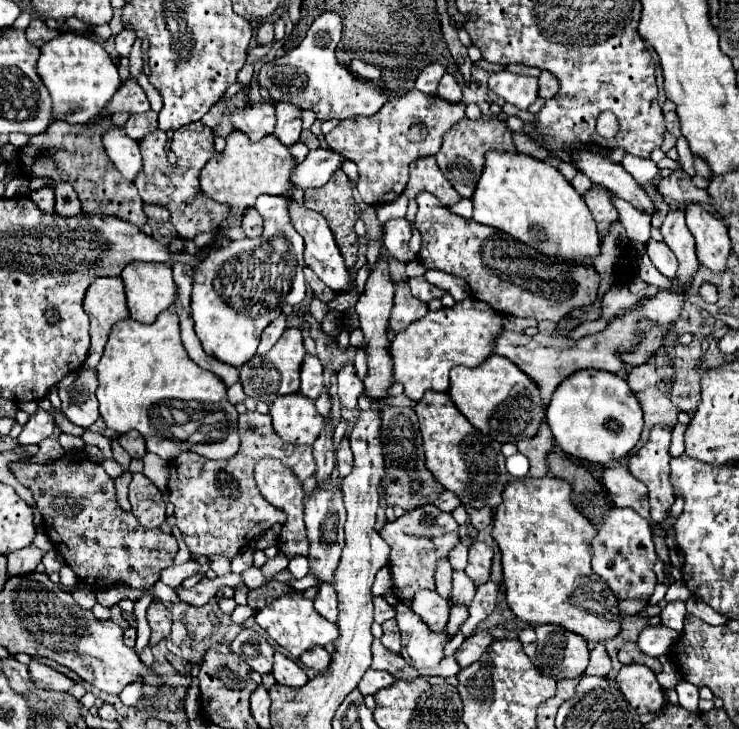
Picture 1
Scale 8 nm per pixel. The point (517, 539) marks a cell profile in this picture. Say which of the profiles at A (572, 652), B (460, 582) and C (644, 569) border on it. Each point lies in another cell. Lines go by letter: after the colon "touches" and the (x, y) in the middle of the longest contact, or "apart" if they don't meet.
A: touches (565, 629)
B: apart
C: touches (596, 572)

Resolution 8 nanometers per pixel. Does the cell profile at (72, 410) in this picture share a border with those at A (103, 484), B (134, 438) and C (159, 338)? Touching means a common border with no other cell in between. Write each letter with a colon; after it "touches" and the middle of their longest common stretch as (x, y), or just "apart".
A: apart
B: apart
C: touches (96, 391)

